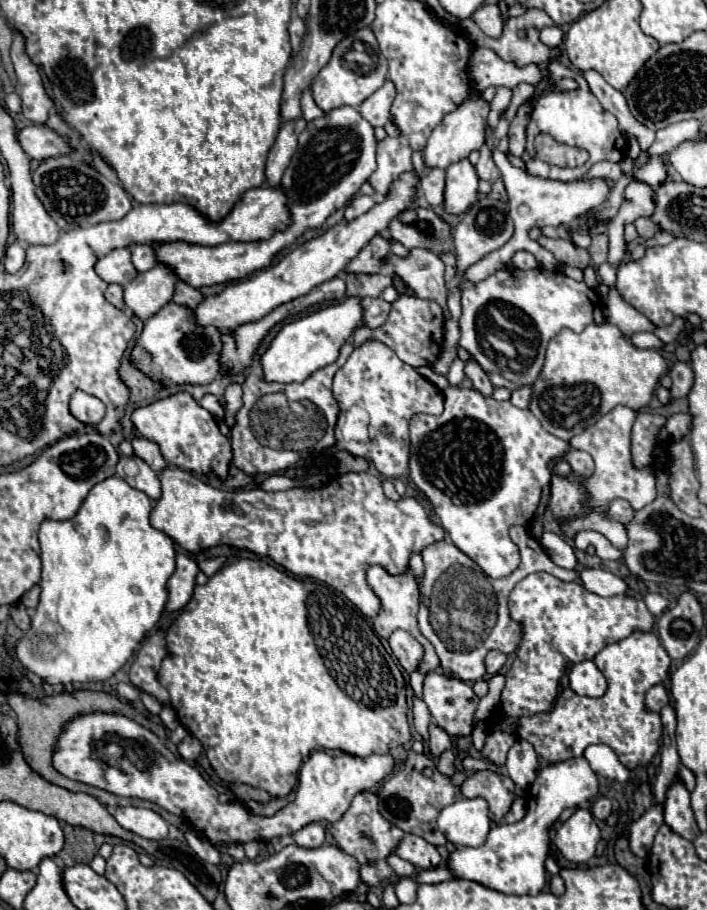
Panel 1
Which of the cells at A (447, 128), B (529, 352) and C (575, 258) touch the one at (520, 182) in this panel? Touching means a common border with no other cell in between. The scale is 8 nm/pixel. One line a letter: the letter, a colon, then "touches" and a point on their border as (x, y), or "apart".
A: touches (484, 134)
B: touches (493, 272)
C: touches (548, 250)

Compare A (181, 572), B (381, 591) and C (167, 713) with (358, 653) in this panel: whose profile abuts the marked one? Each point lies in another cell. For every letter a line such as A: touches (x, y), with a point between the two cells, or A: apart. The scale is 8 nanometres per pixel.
A: touches (189, 601)
B: touches (374, 630)
C: touches (175, 712)

